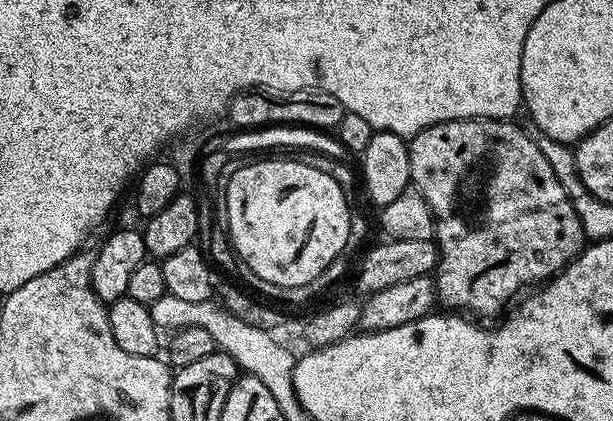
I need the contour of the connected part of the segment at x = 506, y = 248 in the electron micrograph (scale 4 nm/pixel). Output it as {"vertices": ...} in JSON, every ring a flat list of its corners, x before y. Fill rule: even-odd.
{"vertices":[[459,118,457,122,441,122,428,127,426,130,421,130,408,142,410,148,410,181,413,186,420,188,420,192,428,200,428,204,434,213,434,232,438,243,436,298,441,305,442,302,446,305,443,307,454,312,475,310,478,314,494,314,497,310,503,309,502,311,505,311,511,305,510,298,515,297,514,299,517,299,519,297,518,290,523,289,522,291,525,291,535,284,542,284,553,278,554,275,566,267,566,263,571,262,582,253,588,242,584,228,580,224,580,216,576,216,568,192,564,192,564,184,560,184,560,180,556,176,555,163,553,161,549,162,546,159,545,152,520,127,513,126,514,124,510,120,495,120,493,118]]}

